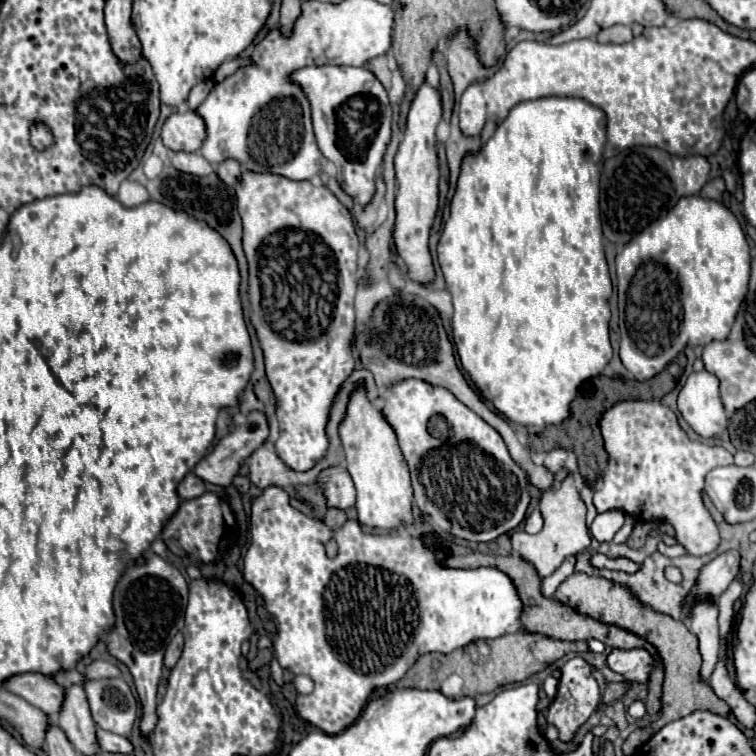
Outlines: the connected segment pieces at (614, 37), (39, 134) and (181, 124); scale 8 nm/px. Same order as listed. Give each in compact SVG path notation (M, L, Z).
M611 26L611 28L605 28L603 32L599 32L597 40L601 44L625 44L625 42L633 40L633 34L631 34L629 26Z
M37 124L33 130L31 130L31 144L37 148L37 150L43 150L51 144L51 132L43 126L43 124Z
M173 112L161 130L163 144L173 152L197 152L205 140L205 124L193 112Z

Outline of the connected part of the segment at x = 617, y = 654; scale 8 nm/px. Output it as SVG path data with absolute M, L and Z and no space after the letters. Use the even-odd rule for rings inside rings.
M613 648L607 656L607 666L629 678L631 682L649 684L649 674L655 668L655 658L645 648L633 648L633 650L621 650Z

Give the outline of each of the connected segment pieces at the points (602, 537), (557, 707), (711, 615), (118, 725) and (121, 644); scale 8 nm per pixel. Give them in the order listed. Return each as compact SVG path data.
M609 510L603 514L598 514L589 530L591 535L600 543L610 542L615 536L615 532L625 524L625 516L619 510Z
M581 656L565 662L563 668L561 668L559 692L557 692L553 704L549 706L549 712L547 712L547 724L557 728L561 742L571 742L575 732L579 730L579 726L585 724L587 718L599 706L599 684L597 684L597 680L593 676L593 670L595 668L587 660L583 660Z
M695 604L685 626L699 638L699 652L703 656L701 678L709 680L717 658L719 658L719 626L717 626L717 604Z
M123 678L91 680L85 684L93 720L99 728L113 734L131 736L137 720L139 700Z
M153 552L145 554L143 564L131 566L125 570L121 580L115 588L115 614L117 614L117 626L107 634L109 638L109 652L125 662L133 674L135 688L139 692L139 700L143 702L143 718L141 718L141 730L145 734L151 734L155 728L155 696L157 696L157 684L163 670L163 654L171 638L183 628L185 624L185 608L187 608L187 596L189 586L183 574L171 566L167 560L159 558Z

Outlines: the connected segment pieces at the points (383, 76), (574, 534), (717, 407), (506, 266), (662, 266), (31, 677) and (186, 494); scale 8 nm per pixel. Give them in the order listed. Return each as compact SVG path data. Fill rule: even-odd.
M379 56L379 58L375 58L375 60L371 60L369 62L371 64L371 72L381 80L381 84L389 90L391 88L391 84L389 84L389 80L391 80L391 74L389 74L389 70L387 70L387 60L385 60L385 56Z
M571 472L565 476L565 480L559 486L547 490L541 496L539 510L545 518L543 530L539 534L515 532L511 536L511 540L513 540L513 550L519 552L525 560L529 560L537 568L539 576L545 578L553 570L557 570L567 556L585 552L591 546L591 536L589 536L587 526L585 526L585 502L579 496L577 482L575 482L575 476Z
M707 370L693 372L679 392L679 410L687 424L703 438L727 428L727 414L719 396L719 378Z
M539 98L521 102L511 108L509 116L499 124L495 134L489 138L487 146L477 154L469 154L463 160L461 176L457 182L457 192L451 200L451 216L445 222L443 234L439 238L437 254L439 266L443 270L447 288L453 296L453 344L457 346L461 366L469 374L473 386L485 402L489 402L503 418L521 426L549 426L561 424L569 418L569 404L573 402L579 386L591 378L603 374L603 368L613 356L609 342L609 296L611 296L611 276L607 260L603 254L603 234L599 218L599 174L601 174L601 152L605 144L605 114L581 98Z
M701 196L681 198L663 220L635 236L623 252L617 254L615 262L621 332L619 356L637 380L649 380L659 374L685 346L705 346L711 340L725 340L747 294L751 270L749 246L733 212Z
M21 674L13 676L3 684L9 692L25 698L29 704L41 708L51 718L57 718L59 708L63 706L63 686L57 686L43 674Z
M189 472L189 474L181 480L181 484L177 486L177 492L179 492L179 496L181 496L183 500L197 498L197 496L201 496L201 494L205 492L205 482L199 480L199 476L195 476L193 472Z

